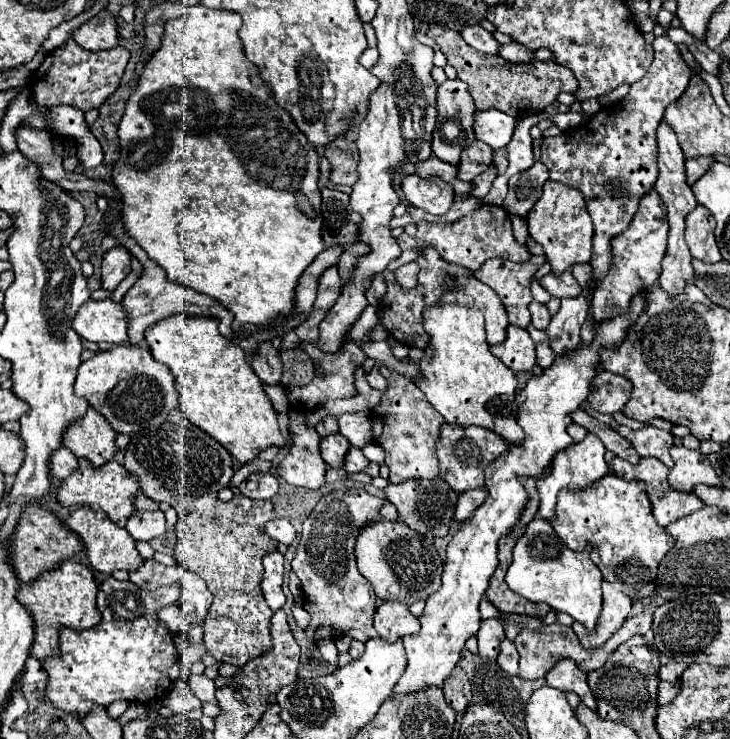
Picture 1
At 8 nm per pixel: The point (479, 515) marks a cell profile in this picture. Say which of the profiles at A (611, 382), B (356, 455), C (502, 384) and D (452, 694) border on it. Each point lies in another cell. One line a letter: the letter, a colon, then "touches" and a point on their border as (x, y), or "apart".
A: touches (592, 386)
B: apart
C: touches (517, 424)
D: touches (449, 675)

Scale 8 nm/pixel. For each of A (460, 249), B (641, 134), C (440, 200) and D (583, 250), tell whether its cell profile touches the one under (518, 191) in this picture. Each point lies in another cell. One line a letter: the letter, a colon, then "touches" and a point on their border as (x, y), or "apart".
A: touches (504, 209)
B: touches (546, 167)
C: apart
D: touches (538, 200)

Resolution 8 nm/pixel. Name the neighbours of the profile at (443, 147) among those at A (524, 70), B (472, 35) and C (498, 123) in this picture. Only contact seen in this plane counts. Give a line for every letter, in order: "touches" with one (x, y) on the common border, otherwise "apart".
A: touches (468, 91)
B: apart
C: touches (472, 125)

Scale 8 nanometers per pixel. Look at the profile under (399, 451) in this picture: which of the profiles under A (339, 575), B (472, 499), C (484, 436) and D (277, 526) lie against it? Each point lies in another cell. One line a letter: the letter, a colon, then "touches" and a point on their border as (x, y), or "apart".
A: apart
B: apart
C: touches (435, 448)
D: apart

